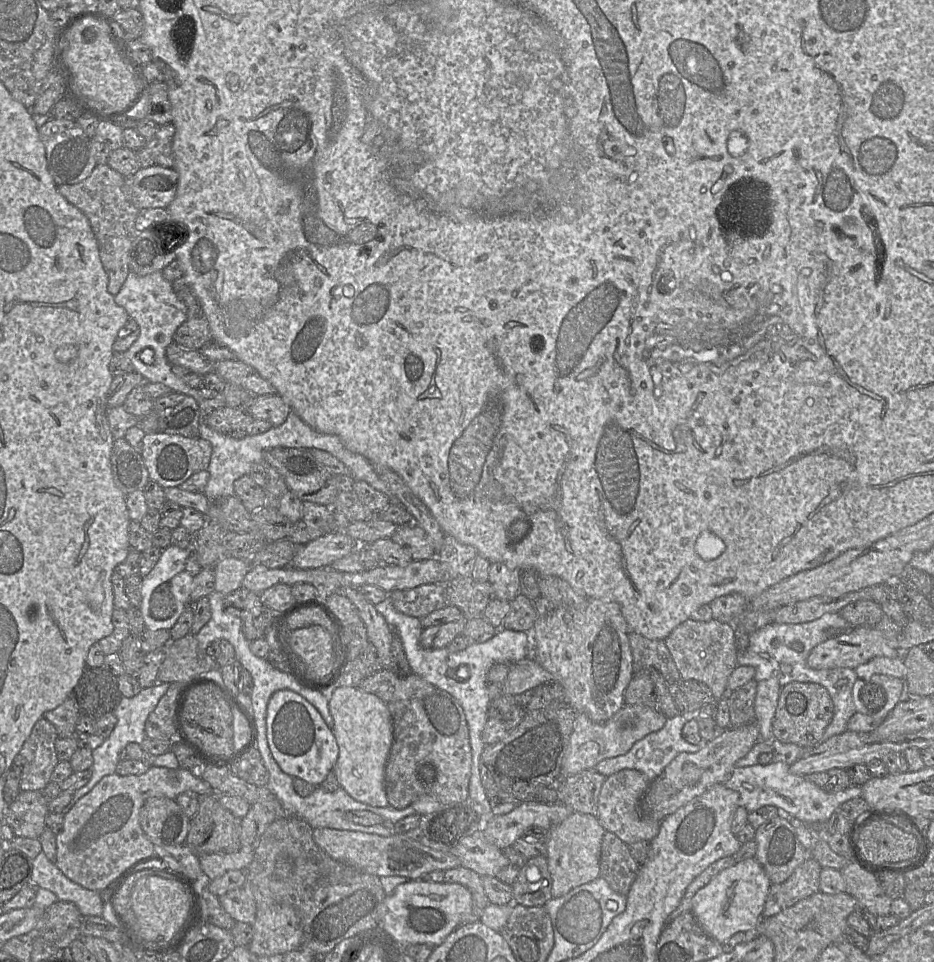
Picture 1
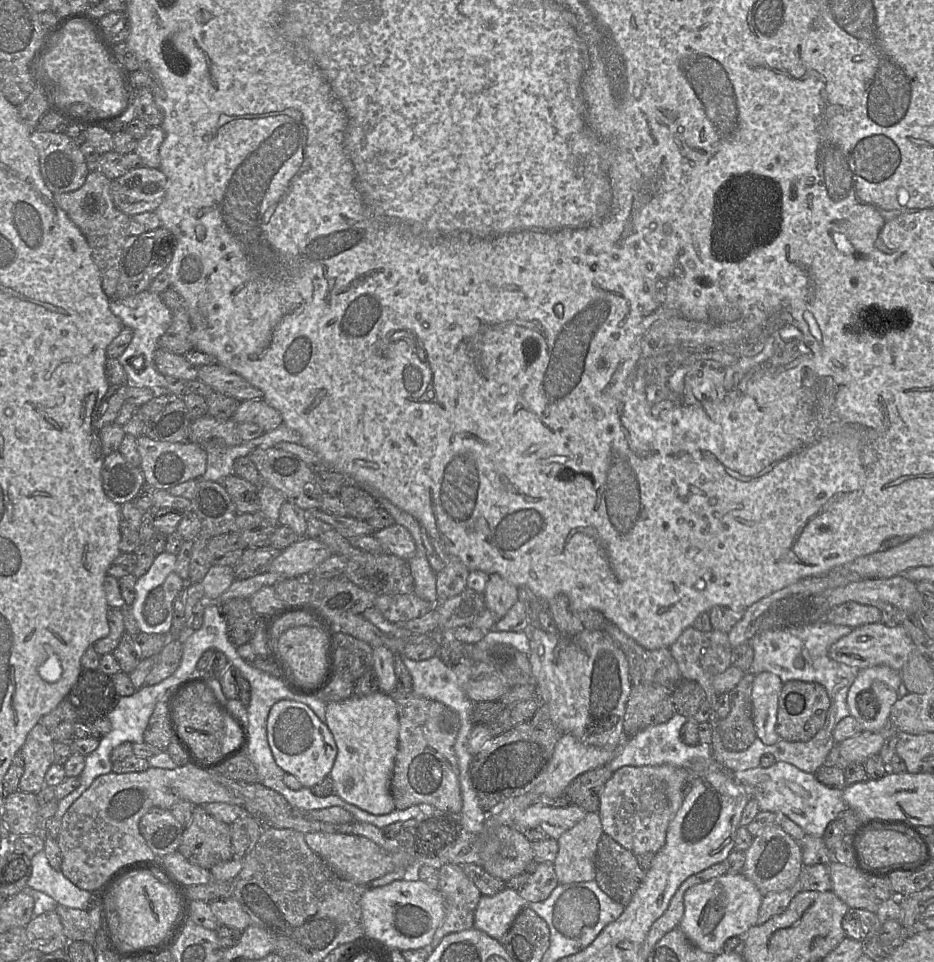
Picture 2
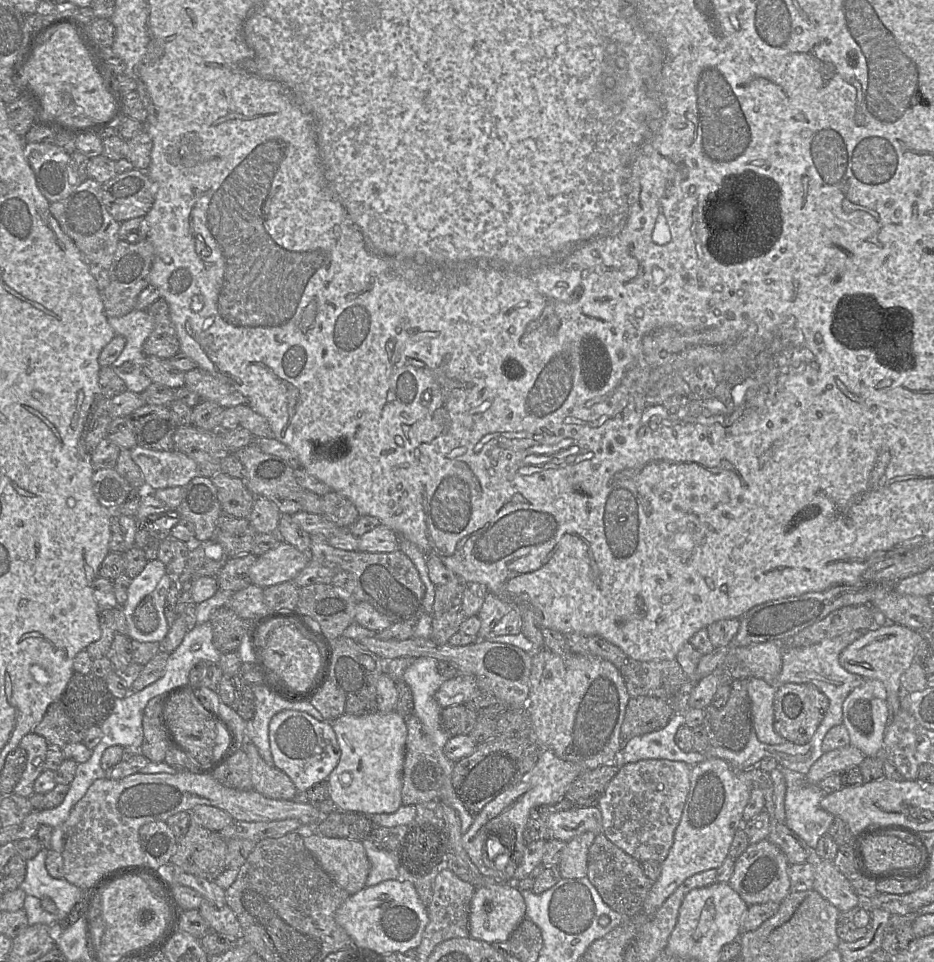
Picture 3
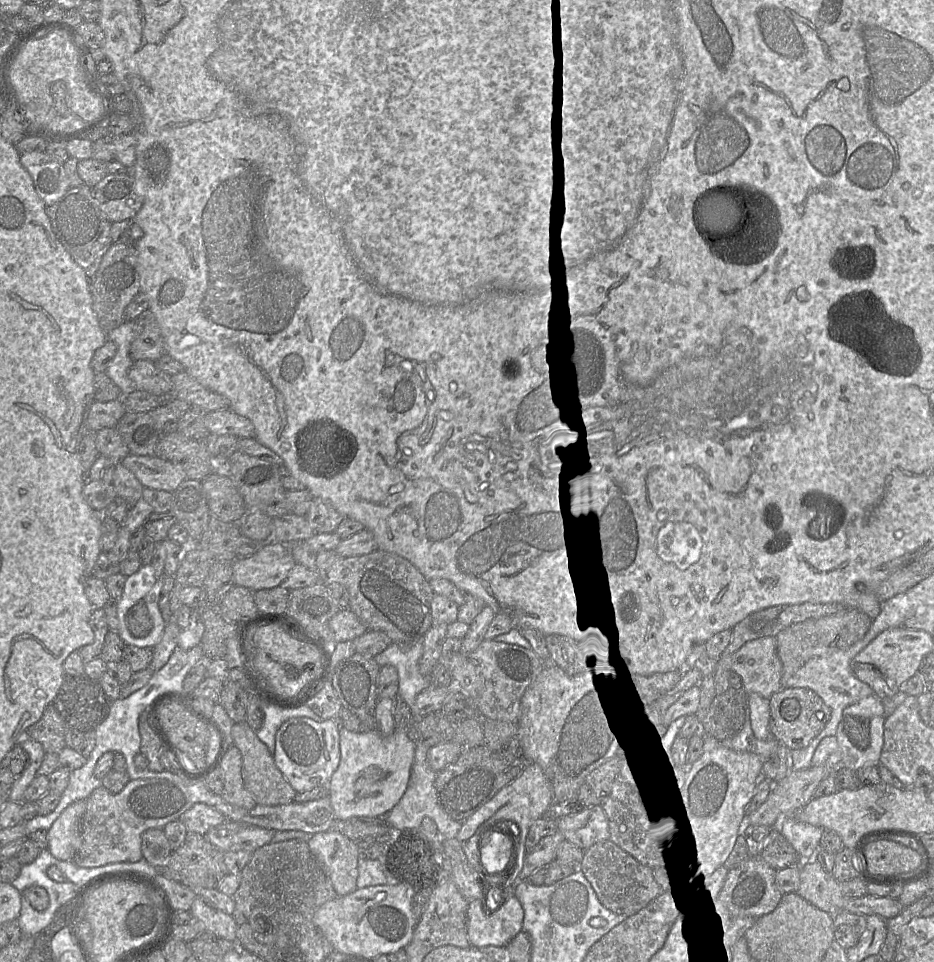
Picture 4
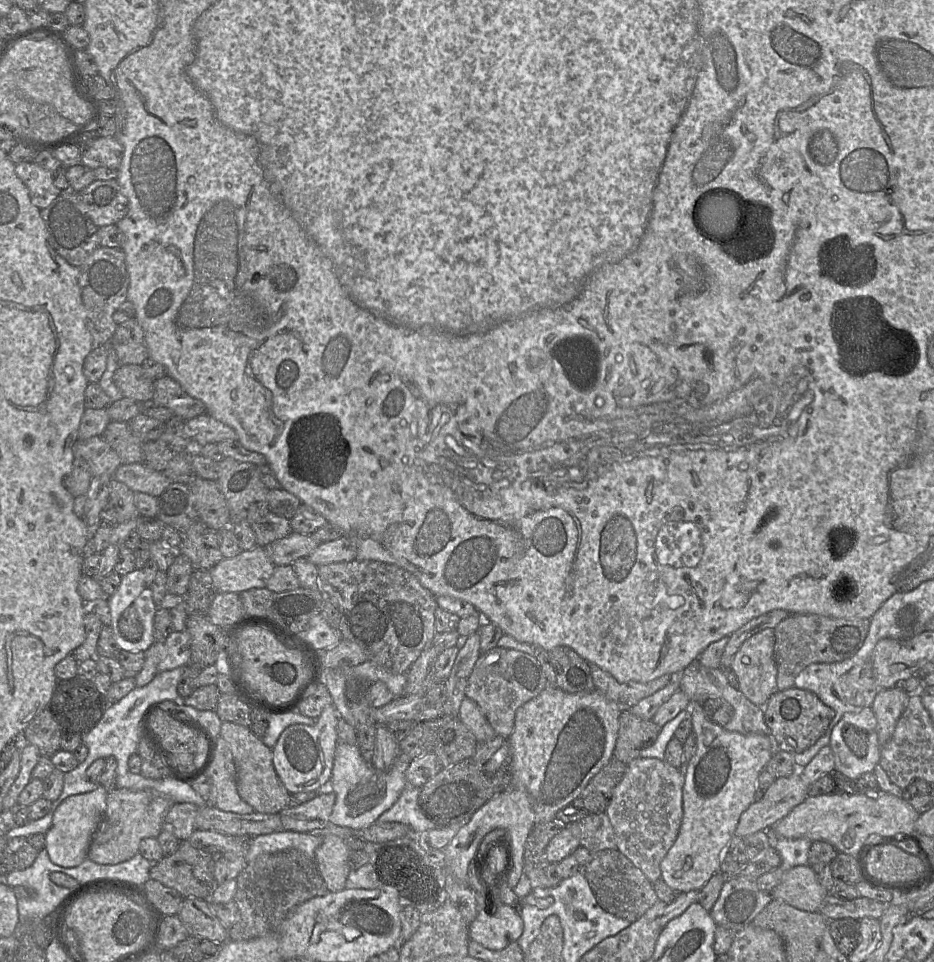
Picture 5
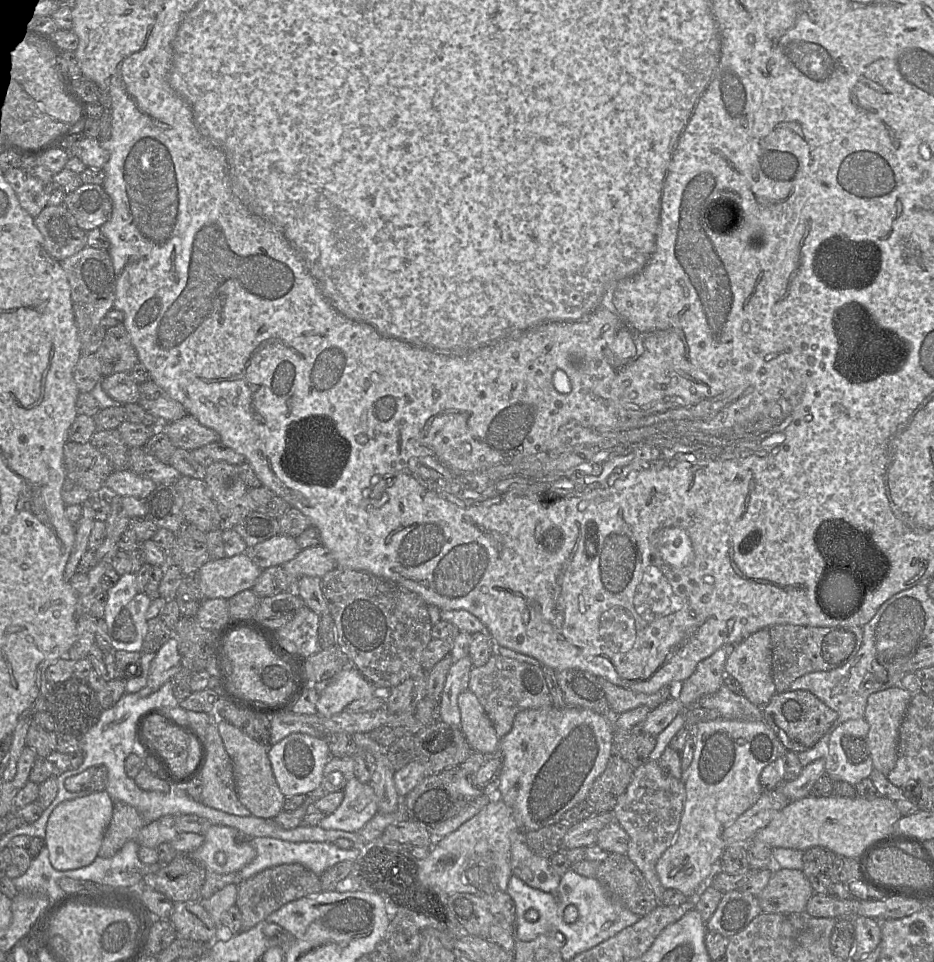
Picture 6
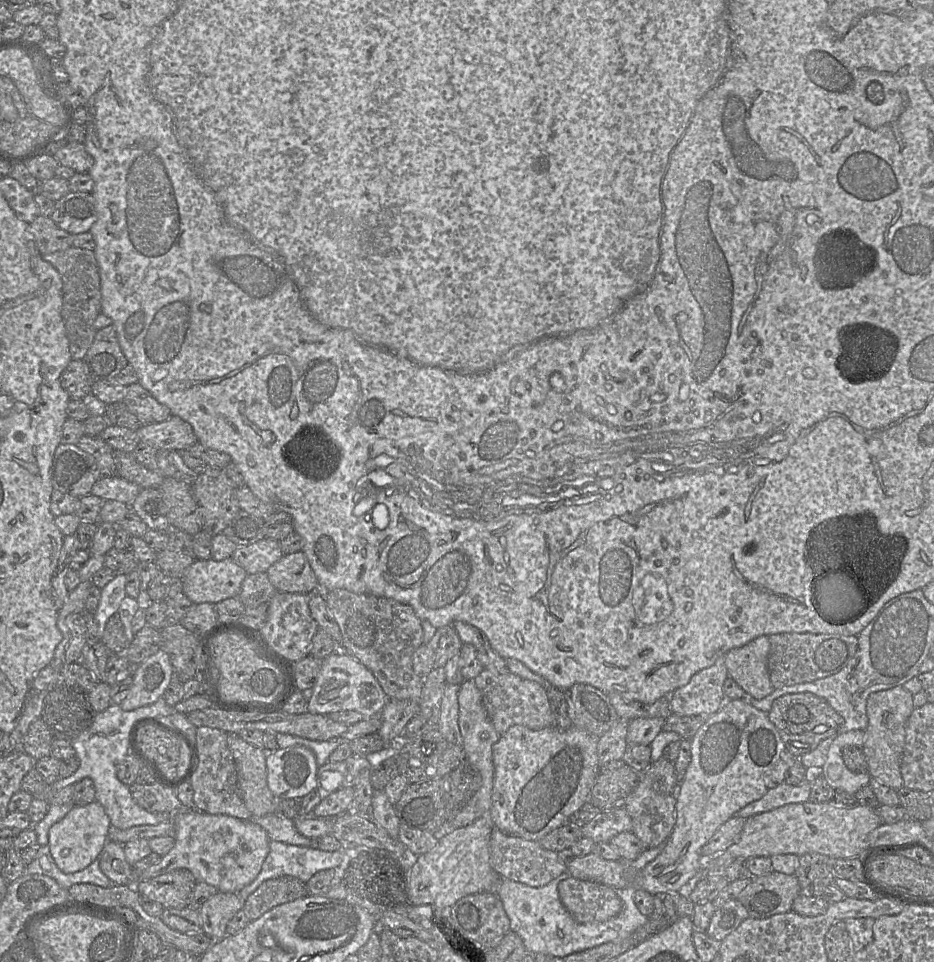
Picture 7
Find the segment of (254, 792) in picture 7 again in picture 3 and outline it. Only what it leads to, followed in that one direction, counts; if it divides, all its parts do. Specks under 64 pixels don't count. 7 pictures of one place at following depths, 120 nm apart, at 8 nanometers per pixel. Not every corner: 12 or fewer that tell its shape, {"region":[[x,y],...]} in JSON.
{"region":[[250,741],[253,790],[267,798],[293,800],[298,791],[286,773],[269,766]]}

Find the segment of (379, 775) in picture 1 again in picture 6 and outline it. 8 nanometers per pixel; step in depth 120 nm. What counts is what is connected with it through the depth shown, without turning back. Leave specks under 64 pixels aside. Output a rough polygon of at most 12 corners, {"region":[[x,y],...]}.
{"region":[[352,777],[339,807],[318,823],[359,832],[378,812],[368,783]]}

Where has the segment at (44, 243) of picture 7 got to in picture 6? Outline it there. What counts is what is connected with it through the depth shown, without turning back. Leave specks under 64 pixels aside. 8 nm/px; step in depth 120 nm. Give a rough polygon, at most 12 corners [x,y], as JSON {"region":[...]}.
{"region":[[64,203],[34,223],[59,262],[87,246],[87,231]]}

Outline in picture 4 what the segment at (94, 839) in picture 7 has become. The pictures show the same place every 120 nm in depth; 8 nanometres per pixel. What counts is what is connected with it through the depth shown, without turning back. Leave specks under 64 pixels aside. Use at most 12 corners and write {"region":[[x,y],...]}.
{"region":[[86,800],[64,809],[47,831],[56,859],[73,859]]}

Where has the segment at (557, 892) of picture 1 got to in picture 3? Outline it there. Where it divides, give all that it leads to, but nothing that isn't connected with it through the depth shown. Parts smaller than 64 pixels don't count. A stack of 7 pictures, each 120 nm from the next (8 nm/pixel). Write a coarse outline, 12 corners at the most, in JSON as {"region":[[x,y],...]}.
{"region":[[596,835],[566,842],[558,864],[563,879],[587,876],[588,850]]}

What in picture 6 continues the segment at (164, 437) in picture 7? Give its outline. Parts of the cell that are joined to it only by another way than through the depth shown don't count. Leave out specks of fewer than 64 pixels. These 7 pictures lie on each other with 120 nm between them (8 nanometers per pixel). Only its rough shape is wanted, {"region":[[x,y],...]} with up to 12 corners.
{"region":[[187,414],[157,428],[176,448],[193,451],[220,440]]}

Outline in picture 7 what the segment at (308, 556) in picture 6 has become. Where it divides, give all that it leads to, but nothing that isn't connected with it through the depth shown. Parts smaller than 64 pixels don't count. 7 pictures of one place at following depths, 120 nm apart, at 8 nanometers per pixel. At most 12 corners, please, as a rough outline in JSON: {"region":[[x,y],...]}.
{"region":[[304,552],[285,554],[266,574],[277,591],[320,589]]}

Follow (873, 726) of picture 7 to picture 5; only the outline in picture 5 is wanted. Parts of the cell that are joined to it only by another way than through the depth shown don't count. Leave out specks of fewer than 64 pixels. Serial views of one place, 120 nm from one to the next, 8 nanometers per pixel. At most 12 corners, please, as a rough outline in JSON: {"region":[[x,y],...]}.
{"region":[[881,689],[871,709],[880,747],[892,737],[909,694]]}

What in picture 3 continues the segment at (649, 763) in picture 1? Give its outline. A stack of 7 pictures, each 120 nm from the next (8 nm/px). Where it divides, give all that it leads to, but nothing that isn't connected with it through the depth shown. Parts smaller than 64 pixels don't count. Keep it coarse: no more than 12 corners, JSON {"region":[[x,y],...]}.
{"region":[[674,713],[657,731],[636,736],[620,748],[614,765],[645,759],[694,766],[706,754],[682,751],[675,743],[684,713]]}

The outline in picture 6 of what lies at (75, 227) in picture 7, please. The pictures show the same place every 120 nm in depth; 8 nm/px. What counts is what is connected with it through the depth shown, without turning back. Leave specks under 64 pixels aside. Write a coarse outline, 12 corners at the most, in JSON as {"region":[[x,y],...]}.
{"region":[[82,184],[63,203],[85,231],[112,214],[102,185]]}

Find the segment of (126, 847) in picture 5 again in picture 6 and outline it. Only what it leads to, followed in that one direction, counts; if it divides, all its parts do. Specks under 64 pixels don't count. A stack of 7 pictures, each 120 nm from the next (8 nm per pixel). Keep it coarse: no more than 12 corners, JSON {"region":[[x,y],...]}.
{"region":[[115,802],[98,856],[114,856],[146,824],[134,807]]}

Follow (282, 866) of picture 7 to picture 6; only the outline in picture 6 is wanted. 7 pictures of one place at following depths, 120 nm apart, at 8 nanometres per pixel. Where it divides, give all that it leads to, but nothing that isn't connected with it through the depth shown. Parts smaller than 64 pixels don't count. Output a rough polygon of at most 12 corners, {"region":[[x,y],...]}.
{"region":[[254,837],[256,857],[239,870],[242,881],[266,868],[300,863],[320,876],[354,861],[356,848],[329,842]]}

